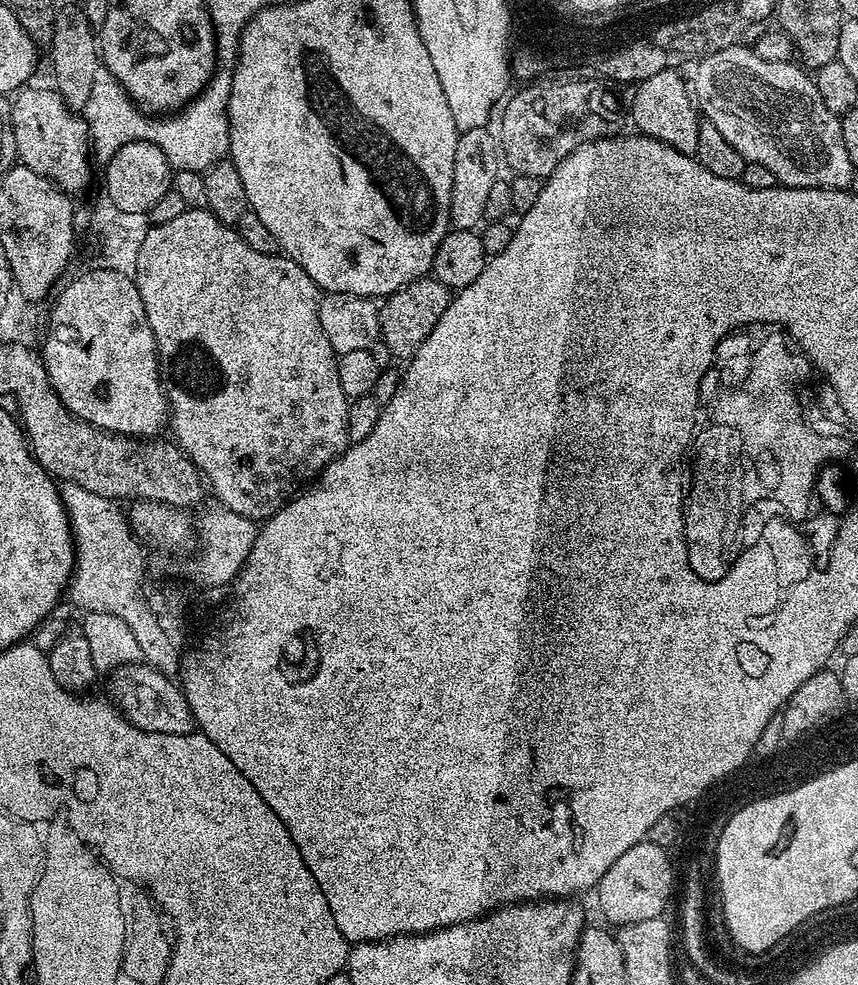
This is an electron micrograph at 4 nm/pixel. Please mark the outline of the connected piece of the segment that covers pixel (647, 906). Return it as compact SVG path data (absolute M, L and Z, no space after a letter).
M648 843L630 846L630 850L626 850L626 854L622 854L622 858L618 858L618 862L614 862L614 866L610 866L610 870L606 870L606 874L602 874L602 878L596 883L594 895L605 918L609 920L609 925L646 922L646 918L665 915L664 907L667 906L668 899L674 896L674 860L664 853L664 844Z

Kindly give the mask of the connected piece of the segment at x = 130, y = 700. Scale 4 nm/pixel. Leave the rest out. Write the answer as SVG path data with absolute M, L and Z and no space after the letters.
M129 662L111 669L108 680L110 699L134 726L154 734L187 736L196 728L196 719L184 697L184 689L173 677L145 662Z

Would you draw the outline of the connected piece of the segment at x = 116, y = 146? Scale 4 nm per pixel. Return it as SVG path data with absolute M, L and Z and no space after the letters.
M103 67L94 70L94 78L90 82L90 98L82 109L82 119L88 126L90 148L100 162L107 162L122 146L126 146L135 140L150 142L166 154L168 163L176 170L194 170L201 174L208 171L213 164L221 163L228 156L228 143L230 142L230 130L228 129L228 99L230 98L230 86L232 85L232 72L226 70L217 71L209 80L208 85L199 92L190 103L184 105L175 114L152 115L145 114L137 105L132 103L127 92L121 88L120 83Z

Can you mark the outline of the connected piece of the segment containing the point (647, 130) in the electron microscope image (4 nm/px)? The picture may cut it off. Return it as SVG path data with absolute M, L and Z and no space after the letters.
M675 68L658 70L658 74L646 78L643 87L636 84L632 96L632 120L639 135L649 136L682 154L695 157L702 117L685 77L683 80L680 74Z

